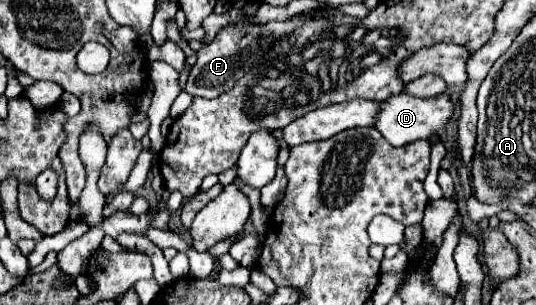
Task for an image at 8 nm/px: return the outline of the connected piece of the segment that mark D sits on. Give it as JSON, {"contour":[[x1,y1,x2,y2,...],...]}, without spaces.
{"contour":[[405,90,401,94,389,96,379,104,379,114,375,116,375,128,383,134,383,138,391,146,405,146,419,138,429,138,431,134,437,134,447,126,447,122,453,118,453,102,447,94,439,94,435,98,417,98,407,94]]}

